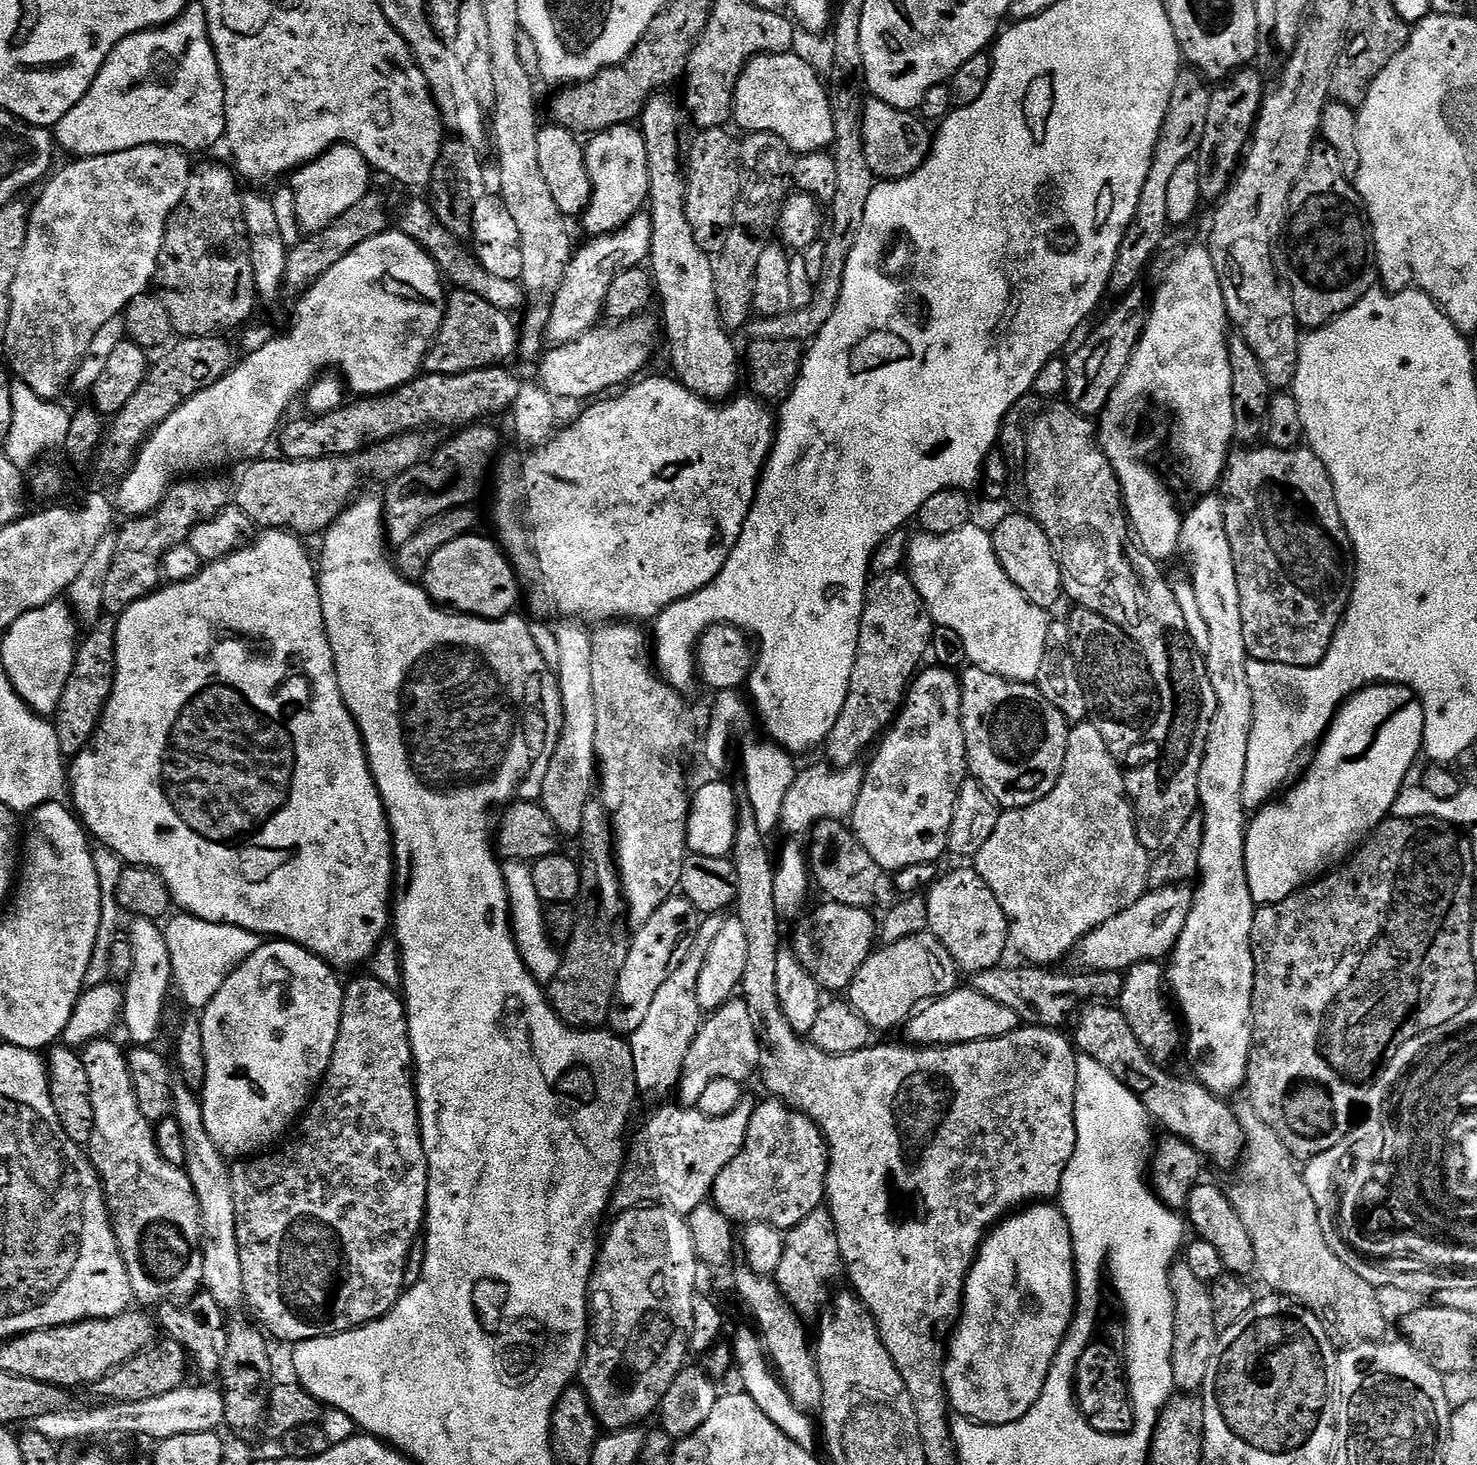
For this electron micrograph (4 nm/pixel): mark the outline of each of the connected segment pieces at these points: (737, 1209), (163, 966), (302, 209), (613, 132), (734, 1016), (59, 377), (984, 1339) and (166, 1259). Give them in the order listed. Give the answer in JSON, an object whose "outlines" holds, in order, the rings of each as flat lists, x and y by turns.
{"outlines":[[[767,1098,761,1104,757,1103,752,1110,750,1118,750,1126,746,1130,746,1142,744,1149,739,1152,730,1163,718,1174,716,1180,712,1184,710,1193,711,1203,716,1205,716,1208,732,1221,733,1225,743,1226,745,1224,769,1224,781,1230,787,1230,798,1226,811,1212,817,1211,825,1203,826,1193,824,1191,824,1183,828,1180,828,1142,820,1132,820,1127,815,1124,809,1116,804,1116,795,1108,788,1107,783,1100,775,1098]],[[133,917,130,923,126,931,133,951,133,965,122,988,124,1000,121,1019,132,1040,130,1042,147,1047,156,1042,154,1040,160,1032,168,990,172,988,174,977,163,929,155,921,140,917]],[[338,144,311,164,305,164,292,175,290,186,295,194,297,222,301,233,312,235,325,229,335,218,369,195,371,165,351,144]],[[632,124,610,126,595,133,584,149,586,170,592,183,592,197,582,214,584,228,589,237,606,235,618,231,630,222,649,203,651,190,648,169,647,138,639,127]],[[734,998,714,1012,700,1027,695,1040,686,1054,680,1073,680,1081,676,1088,677,1100,683,1107,697,1107,700,1097,710,1083,717,1079,732,1079,736,1083,743,1083,752,1072,756,1072,760,1065,760,1042,756,1032,756,1023,750,1019,750,1013,742,998]],[[150,144,150,145,140,145,137,148,122,150,118,153,106,153,104,156,90,157,88,159,73,159,70,163,57,174,56,177,53,175,51,179,43,185,44,193,36,200,36,205,33,203,30,208,30,215,28,218,28,233,26,234,26,242,24,243,24,249,20,255,20,265,18,266,18,274,14,278,14,286,10,290,10,298,12,299,12,311,8,314,8,322,6,327,3,329,4,332,4,344,8,347,8,360,12,363,12,368,10,367,10,372,13,377,17,380,21,380,26,386,30,386,30,390,34,390,34,394,38,394,43,400,55,401,56,396,64,388,64,383,72,376,72,371,76,368,76,363,83,358,84,355,89,355,90,349,92,347,92,339,98,330,101,330,102,326,106,325,106,322,110,322,111,319,119,317,121,313,125,311,128,307,128,303,134,299,135,296,145,295,149,291,150,285,155,281,156,269,160,263,160,251,162,250,162,242,164,241,164,232,168,229,168,219,172,217,173,212,179,204,184,200,184,195,186,194,186,186,188,185,188,177,190,175,190,163,188,164,189,157,185,155,179,147,169,147,163,144]],[[1036,1202,1023,1210,1003,1219,984,1238,972,1269,968,1271,968,1280,964,1283,964,1307,960,1313,960,1319,950,1337,950,1343,946,1348,944,1362,944,1388,948,1392,948,1402,953,1409,956,1408,961,1417,977,1424,1009,1424,1018,1422,1038,1402,1042,1394,1042,1386,1048,1377,1050,1366,1058,1354,1061,1342,1072,1325,1072,1318,1076,1314,1078,1303,1078,1289,1076,1286,1076,1259,1072,1253,1072,1235,1068,1219,1059,1207,1052,1202]],[[101,1038,91,1040,90,1043,83,1045,82,1055,86,1066,86,1078,90,1078,90,1102,94,1106,94,1126,96,1127,96,1133,93,1134,90,1143,87,1145,86,1155,91,1160,93,1168,95,1168,96,1174,100,1178,100,1183,104,1185,104,1199,108,1205,110,1223,124,1259,126,1274,130,1274,132,1295,137,1301,141,1300,142,1303,152,1304,152,1306,187,1301,200,1292,203,1285,204,1253,202,1251,202,1233,200,1230,200,1207,198,1206,198,1198,194,1194,194,1186,183,1167,166,1162,166,1158,159,1152,153,1125,149,1124,146,1118,142,1118,142,1110,138,1110,138,1098,134,1094,134,1082,130,1078,125,1049,123,1047,120,1049,112,1041,112,1038]]]}

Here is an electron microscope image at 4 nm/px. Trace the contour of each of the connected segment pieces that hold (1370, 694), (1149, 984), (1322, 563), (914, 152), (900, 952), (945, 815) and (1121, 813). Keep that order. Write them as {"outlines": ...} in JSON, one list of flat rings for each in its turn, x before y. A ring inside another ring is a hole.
{"outlines":[[[1381,682,1372,685,1371,688,1364,688,1361,692,1355,692,1354,695,1349,696,1337,708,1336,715,1332,717,1332,723,1328,725,1327,732,1324,733,1322,739,1319,741,1318,747,1315,749,1315,752,1317,751,1316,757,1313,758,1312,765,1308,768,1308,773,1285,794,1284,800,1278,801,1277,804,1269,803,1267,806,1261,807,1253,815,1257,816,1253,820,1251,817,1250,823,1247,825,1244,837,1244,861,1246,862,1246,874,1248,875,1248,885,1250,886,1252,901,1257,906,1282,902,1287,896,1293,896,1294,893,1300,891,1301,888,1317,879,1321,874,1327,873,1333,866,1339,865,1371,833,1372,829,1377,828,1391,813,1394,806,1394,798,1400,792,1401,788,1405,787,1407,780,1404,779,1407,778,1408,771,1411,770,1412,763,1416,760,1416,755,1418,757,1421,755,1423,746,1424,707,1422,707,1416,693,1411,688]],[[1141,962,1127,969,1118,1007,1130,1030,1134,1030,1134,1038,1138,1038,1152,1061,1161,1066,1171,1065,1176,1051,1179,1048,1181,1051,1185,1043,1186,1028,1174,1007,1174,996,1170,991,1165,965,1160,962]],[[1244,446,1228,457,1228,466,1218,485,1222,497,1226,534,1237,571,1241,599,1242,638,1253,660,1312,668,1330,650,1350,595,1350,541,1336,505,1330,474,1311,447,1274,448]],[[875,98,863,101,860,114,861,142,865,150,866,163,873,177,885,180,900,180,919,170,930,151,930,132,912,112,903,112]],[[931,931,919,932,893,944,877,947,862,962,852,985,846,989,847,1003,868,1023,869,1029,888,1032,907,1024,921,1006,954,991,958,986,956,960]],[[925,667,911,681,906,703,871,753,872,761,866,764,864,781,850,817,850,827,866,854,889,874,906,866,936,864,939,856,948,852,956,794,969,775,964,727,960,721,960,676,951,668,931,667]],[[1073,723,1068,730,1066,758,1054,790,1050,790,1050,794,1046,794,1046,798,1034,802,1029,808,1013,808,1001,811,998,822,994,826,994,834,990,834,990,838,986,838,982,850,976,853,974,857,974,871,982,877,986,886,990,886,990,890,994,890,994,898,998,898,998,902,1006,914,1011,947,1017,948,1028,959,1025,961,1029,965,1055,965,1055,960,1062,959,1067,952,1069,955,1083,936,1090,934,1098,926,1102,926,1110,918,1114,918,1122,910,1126,910,1134,902,1138,902,1149,887,1150,854,1142,846,1140,839,1136,837,1136,817,1133,815,1133,808,1125,795,1125,773,1116,764,1119,764,1117,757,1112,755,1107,742,1102,738,1102,734,1098,734,1098,730,1092,723]]]}

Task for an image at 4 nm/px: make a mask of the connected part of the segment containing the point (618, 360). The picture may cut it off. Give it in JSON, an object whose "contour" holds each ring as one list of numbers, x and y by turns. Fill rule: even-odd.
{"contour":[[636,314,621,320,624,321,613,328,601,323,568,344,549,347,540,364,538,383,541,388,561,401,587,401,635,381,652,356,652,320,648,314]]}

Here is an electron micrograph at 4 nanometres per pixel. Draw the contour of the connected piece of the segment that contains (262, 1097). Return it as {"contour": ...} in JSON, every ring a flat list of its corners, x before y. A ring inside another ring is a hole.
{"contour":[[272,938,261,943,256,953,229,974,226,982,218,990,218,994,214,994,214,998,202,1009,200,1029,202,1030,202,1046,206,1054,206,1078,199,1102,202,1106,202,1118,206,1122,206,1134,210,1134,210,1142,214,1142,218,1146,221,1156,247,1158,263,1153,266,1146,275,1145,297,1123,298,1117,307,1109,310,1097,317,1091,318,1085,323,1081,324,1073,328,1071,338,1038,345,985,342,980,340,984,340,980,336,976,339,976,337,969,312,952,307,952,301,944,291,944,288,940]]}

